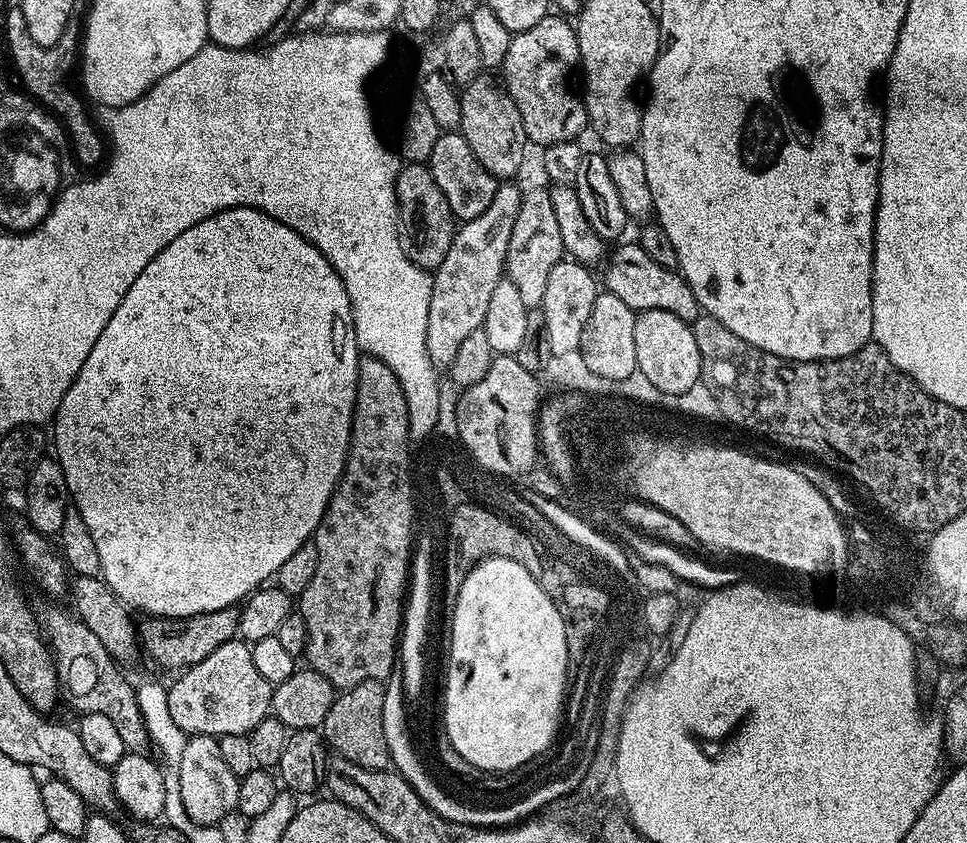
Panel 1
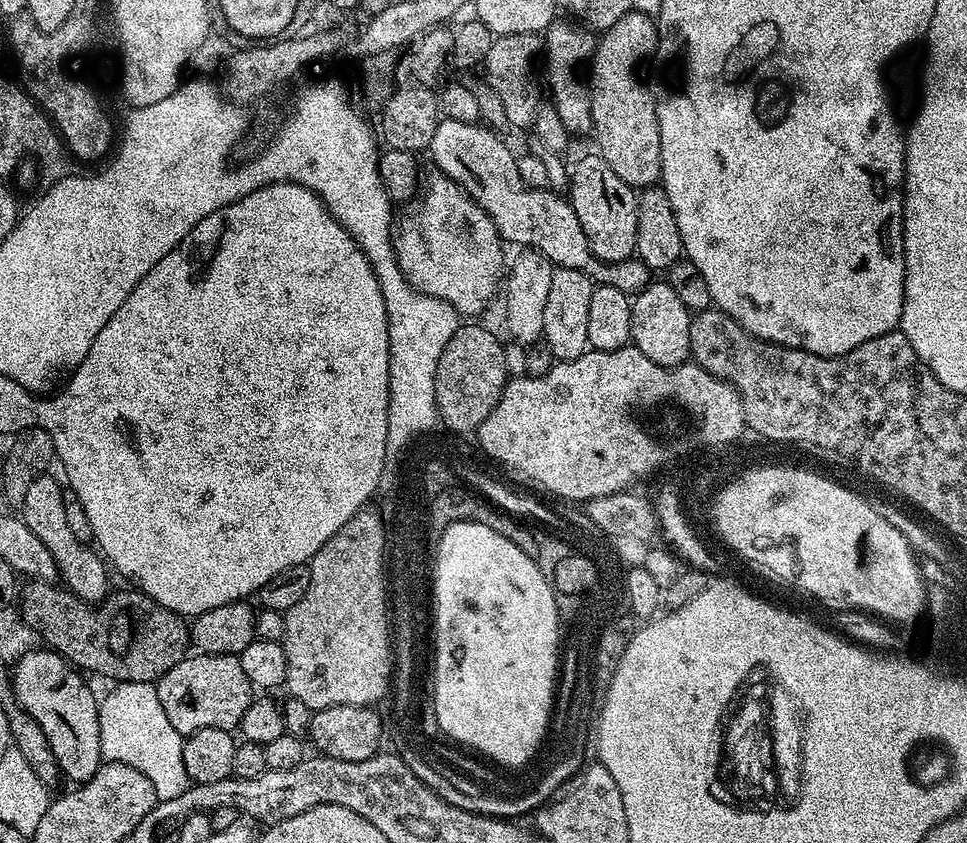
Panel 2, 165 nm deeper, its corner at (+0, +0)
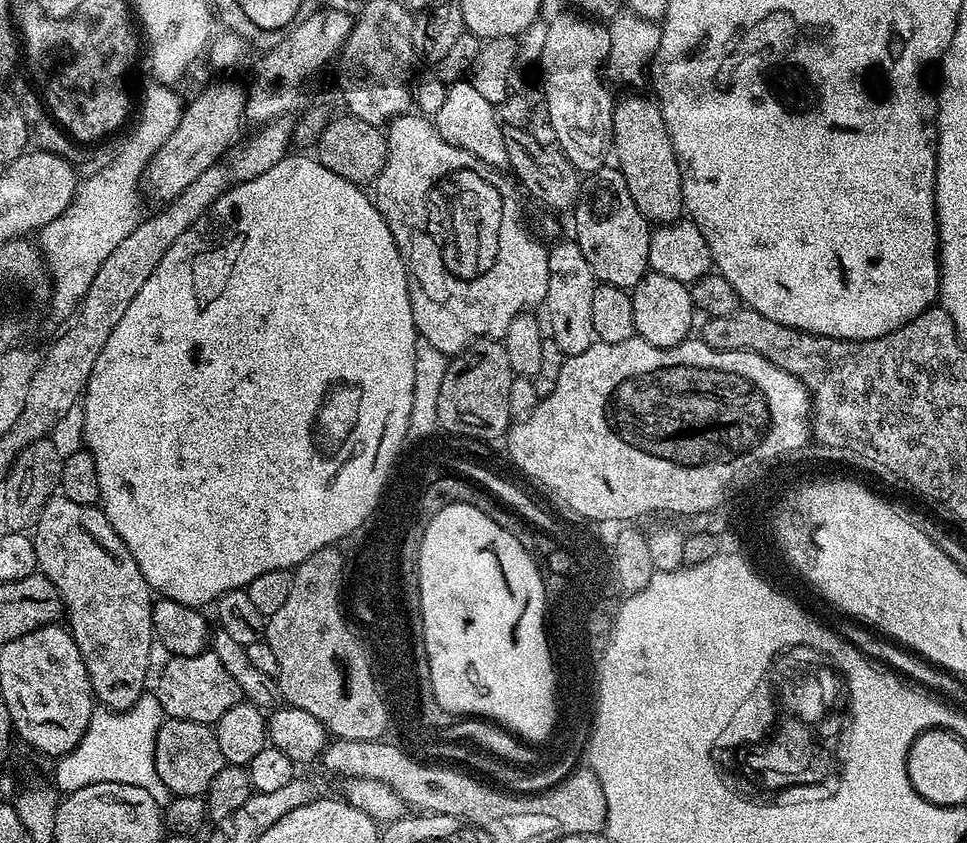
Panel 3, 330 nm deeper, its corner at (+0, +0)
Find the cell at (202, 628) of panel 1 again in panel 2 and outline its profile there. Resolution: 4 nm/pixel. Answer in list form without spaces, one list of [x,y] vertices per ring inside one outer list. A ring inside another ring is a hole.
[[[29,579],[25,584],[28,585],[25,588],[23,585],[18,592],[18,611],[24,624],[32,628],[51,651],[60,653],[65,660],[85,673],[105,672],[106,675],[113,676],[113,681],[116,682],[129,680],[150,684],[160,680],[166,670],[178,666],[178,662],[182,662],[185,656],[189,655],[189,621],[177,612],[171,612],[166,606],[154,602],[154,598],[142,591],[113,591],[93,606],[91,603],[77,600],[76,595],[64,586],[33,579]]]

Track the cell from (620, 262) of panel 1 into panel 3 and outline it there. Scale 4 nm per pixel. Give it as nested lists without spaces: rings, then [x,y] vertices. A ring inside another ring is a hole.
[[[471,79],[456,80],[447,85],[440,101],[440,109],[434,113],[434,123],[438,134],[442,134],[450,146],[458,146],[458,150],[474,154],[474,158],[486,162],[491,168],[508,168],[504,124],[498,115],[497,105],[486,102],[486,98],[474,90]]]

